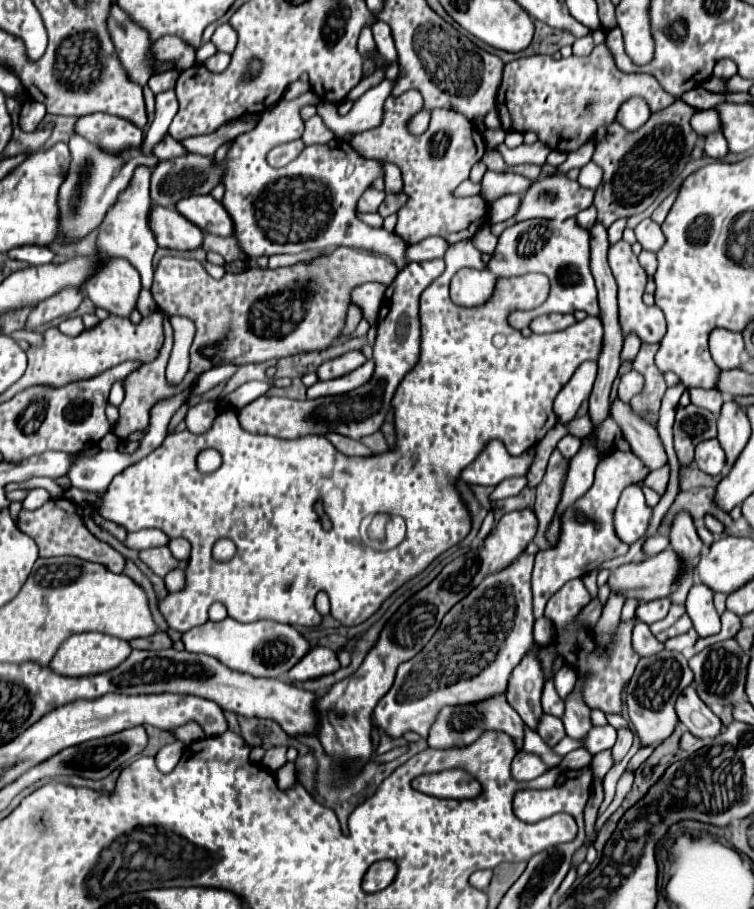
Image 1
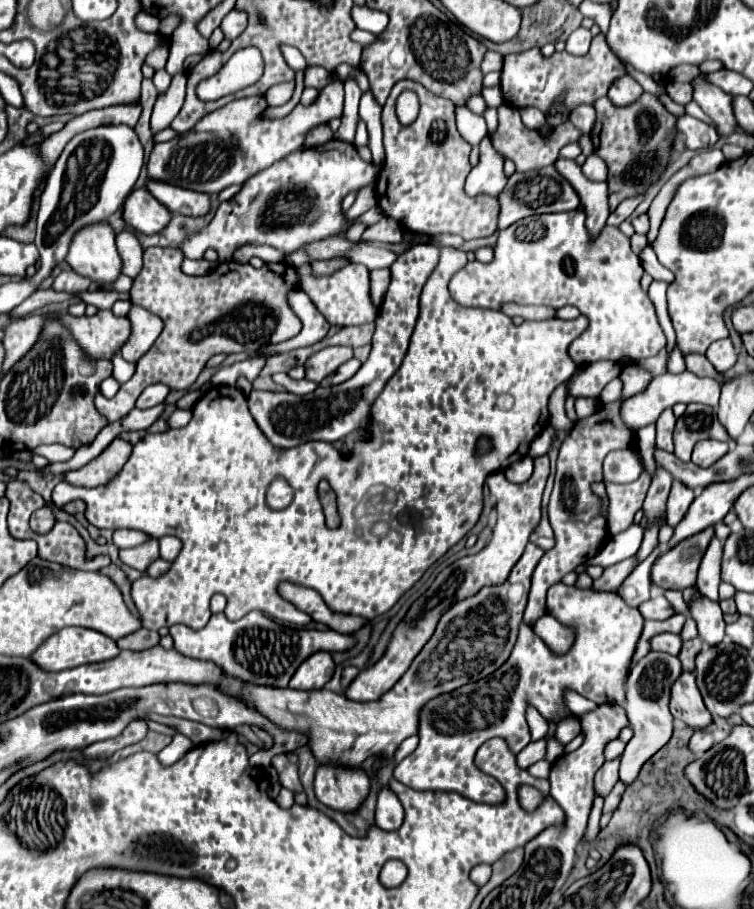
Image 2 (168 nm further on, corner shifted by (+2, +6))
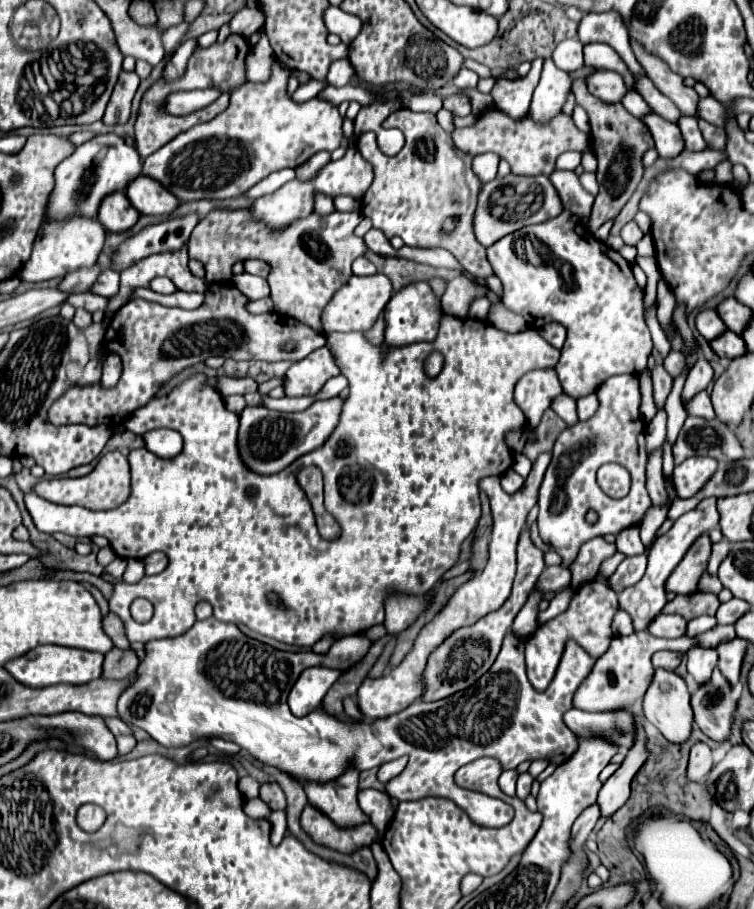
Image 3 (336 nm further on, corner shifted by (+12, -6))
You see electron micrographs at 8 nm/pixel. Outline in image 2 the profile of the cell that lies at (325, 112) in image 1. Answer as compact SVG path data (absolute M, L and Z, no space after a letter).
M364 92L360 98L360 118L366 122L369 135L368 147L372 154L373 163L377 166L381 166L385 158L381 114L382 108L374 100L372 92Z

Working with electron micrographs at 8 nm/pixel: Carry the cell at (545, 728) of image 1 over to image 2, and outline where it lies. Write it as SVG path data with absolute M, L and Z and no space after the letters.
M552 736L550 740L548 740L548 750L546 750L546 760L552 764L554 760L558 760L560 756L564 754L564 746L562 744L558 744L556 742L556 738Z

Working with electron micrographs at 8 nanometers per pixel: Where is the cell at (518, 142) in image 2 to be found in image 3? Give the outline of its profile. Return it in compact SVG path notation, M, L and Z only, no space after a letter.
M496 106L486 110L474 126L458 128L454 132L452 140L462 152L466 152L470 156L484 154L484 152L498 154L502 160L506 160L510 164L510 170L516 176L540 176L540 174L550 176L554 172L554 162L560 154L564 154L568 150L584 152L588 146L588 136L584 132L580 132L574 126L572 118L566 114L558 114L548 124L540 126L540 124L534 124L530 118L512 120Z

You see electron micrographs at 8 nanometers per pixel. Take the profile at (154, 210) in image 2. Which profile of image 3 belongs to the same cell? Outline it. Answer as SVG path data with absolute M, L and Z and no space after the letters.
M114 192L106 196L102 208L98 210L98 220L108 232L126 232L136 226L140 214L130 204L124 192Z

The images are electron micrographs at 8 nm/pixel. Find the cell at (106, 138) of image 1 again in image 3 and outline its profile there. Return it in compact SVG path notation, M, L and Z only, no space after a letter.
M122 72L118 78L118 84L114 88L114 94L110 98L110 104L106 108L106 114L102 118L102 122L106 126L112 126L118 122L118 118L122 116L122 124L128 122L130 112L132 112L132 98L136 94L136 88L140 84L140 78L134 72Z

